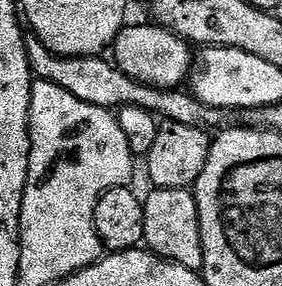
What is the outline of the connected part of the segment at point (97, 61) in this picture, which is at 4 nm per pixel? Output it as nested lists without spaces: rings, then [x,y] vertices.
[[[32,36],[26,37],[25,47],[34,79],[59,84],[59,88],[71,92],[71,96],[83,100],[83,104],[95,104],[104,110],[113,110],[123,106],[142,106],[152,110],[162,119],[179,124],[188,126],[204,124],[206,127],[222,125],[220,124],[223,118],[222,111],[205,106],[198,98],[194,98],[192,93],[181,94],[182,92],[177,90],[156,90],[153,86],[139,84],[127,77],[123,71],[118,70],[108,57],[64,58],[58,54],[52,54],[38,38]]]

